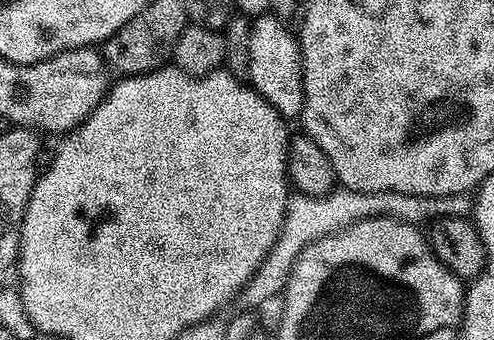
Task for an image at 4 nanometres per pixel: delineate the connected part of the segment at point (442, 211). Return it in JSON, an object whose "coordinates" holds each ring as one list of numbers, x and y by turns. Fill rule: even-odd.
{"coordinates":[[339,187,328,195,292,194,287,201,285,217,281,225,281,233,269,249,265,261,257,269,251,280,239,290,237,303,244,311,255,311,266,305,270,299,278,300,287,288,289,273,297,261,300,251,304,251,313,241,321,237,336,235,349,225,360,223,366,219,399,219,402,223,416,225,430,224,432,221,444,219,462,219,473,211,473,199,470,194,446,195,445,197,429,197,413,193,397,193,382,191,381,193,361,193,348,187]]}

